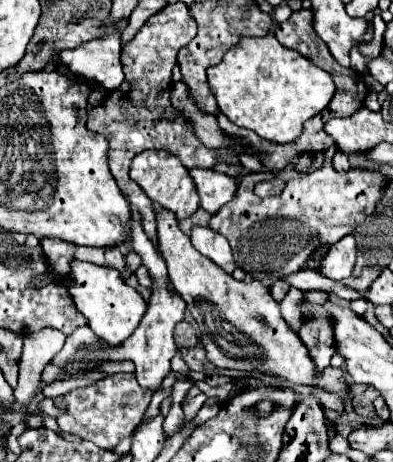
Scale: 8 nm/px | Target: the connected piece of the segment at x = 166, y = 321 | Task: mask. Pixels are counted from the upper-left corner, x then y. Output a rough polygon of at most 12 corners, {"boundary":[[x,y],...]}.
{"boundary":[[132,210],[126,244],[152,278],[138,330],[102,359],[128,358],[156,390],[176,352],[172,332],[186,304],[168,288],[166,262]]}

